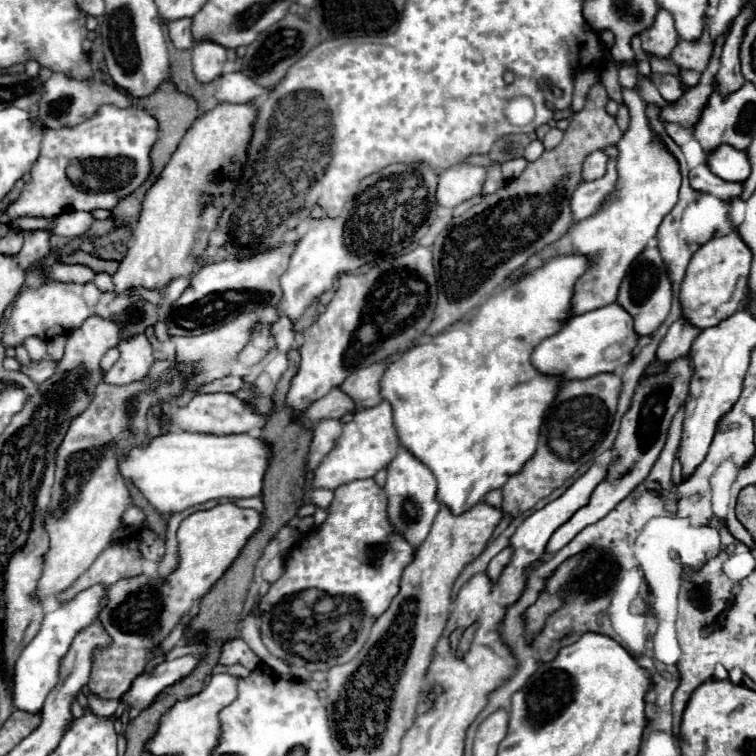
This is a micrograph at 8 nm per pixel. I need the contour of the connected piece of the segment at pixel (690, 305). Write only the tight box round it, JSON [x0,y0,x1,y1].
[680,230,752,330]

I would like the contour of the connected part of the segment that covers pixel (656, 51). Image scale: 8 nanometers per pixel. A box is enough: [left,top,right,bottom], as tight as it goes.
[640,10,678,58]

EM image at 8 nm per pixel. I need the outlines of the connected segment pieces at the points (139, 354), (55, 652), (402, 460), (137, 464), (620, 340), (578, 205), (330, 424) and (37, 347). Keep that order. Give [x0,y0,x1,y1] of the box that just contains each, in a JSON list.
[[104,334,154,384],[12,586,104,714],[384,448,440,548],[120,434,268,514],[532,304,640,380],[570,160,616,220],[308,418,342,478],[24,340,46,360]]

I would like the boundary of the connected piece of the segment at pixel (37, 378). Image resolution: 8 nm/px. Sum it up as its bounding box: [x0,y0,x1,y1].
[22,360,56,382]

